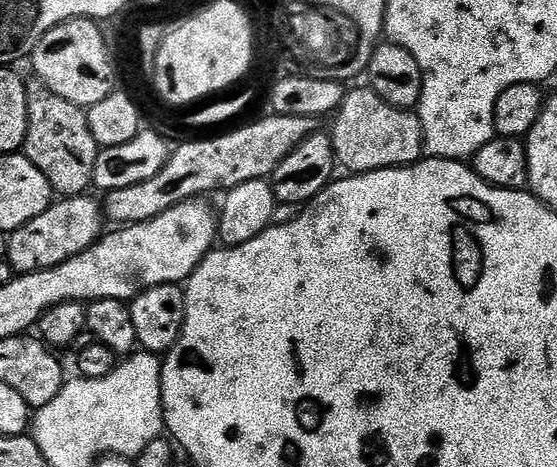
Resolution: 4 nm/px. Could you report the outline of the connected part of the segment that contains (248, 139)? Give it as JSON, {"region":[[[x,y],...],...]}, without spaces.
{"region":[[[275,112],[269,115],[269,118],[261,116],[246,124],[246,128],[238,128],[226,136],[210,140],[187,140],[177,150],[175,147],[158,176],[150,176],[150,180],[142,180],[142,184],[130,184],[130,188],[109,190],[103,195],[105,219],[109,223],[116,222],[112,224],[145,222],[166,212],[166,208],[174,208],[174,204],[208,196],[211,190],[227,192],[250,180],[267,179],[278,168],[278,164],[286,160],[286,156],[290,156],[298,144],[302,144],[302,140],[318,130],[315,118],[282,116]]]}

